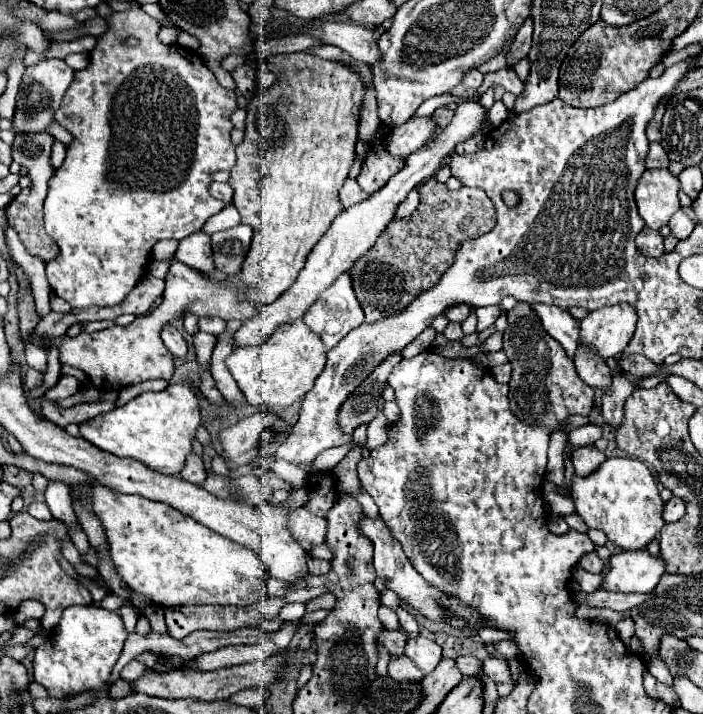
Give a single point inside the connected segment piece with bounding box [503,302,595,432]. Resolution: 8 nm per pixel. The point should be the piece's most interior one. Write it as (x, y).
(544, 387)

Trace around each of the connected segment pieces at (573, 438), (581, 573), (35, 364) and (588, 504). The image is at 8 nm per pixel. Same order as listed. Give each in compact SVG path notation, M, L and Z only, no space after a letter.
M591 423L570 431L567 434L568 442L571 444L569 453L572 454L575 448L592 445L601 437L602 428Z
M579 566L575 568L573 578L581 584L581 592L583 592L583 594L591 594L591 592L599 590L601 580L603 580L603 576L601 576L601 574L589 574L589 572L585 572L585 570L583 570L583 568L579 568Z
M25 342L25 356L27 356L27 364L29 364L33 370L37 370L37 372L41 372L41 374L47 372L47 352L45 352L43 348L31 346L29 342Z
M607 458L589 476L573 474L571 498L583 522L589 528L603 530L607 538L623 550L645 548L665 524L661 518L663 500L657 484L645 462L635 458Z

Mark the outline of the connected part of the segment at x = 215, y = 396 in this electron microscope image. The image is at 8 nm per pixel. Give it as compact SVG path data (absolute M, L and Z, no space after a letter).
M201 375L199 389L203 396L207 398L207 400L221 404L223 396L221 396L221 392L219 392L219 390L216 388L215 381L213 380L212 375Z

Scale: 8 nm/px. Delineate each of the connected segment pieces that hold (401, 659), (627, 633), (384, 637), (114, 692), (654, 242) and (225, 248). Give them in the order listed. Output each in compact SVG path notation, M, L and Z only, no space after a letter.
M391 656L389 676L395 682L417 682L423 678L423 672L415 666L415 662L407 656Z
M623 618L623 620L621 620L617 626L615 626L615 630L617 630L619 638L621 638L625 644L629 644L631 636L635 634L635 628L633 628L633 620L631 620L631 618Z
M383 630L383 632L379 634L379 640L377 640L377 644L385 646L385 648L389 650L389 654L403 654L405 642L407 642L407 638L405 638L399 630L393 630L393 632Z
M119 678L119 680L115 680L113 682L113 686L111 686L111 698L123 698L123 696L129 696L129 694L133 694L135 690L131 688L131 684L127 682L127 680L123 680L123 678Z
M643 228L637 236L637 248L647 254L647 256L655 256L659 258L663 254L663 236L657 230L647 230Z
M237 224L229 230L211 234L215 266L227 272L229 276L237 274L241 270L243 258L247 256L247 250L251 248L251 238L253 228L247 224Z

